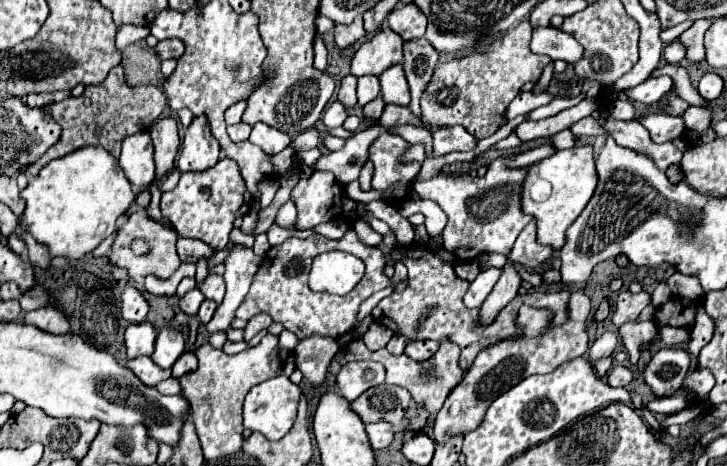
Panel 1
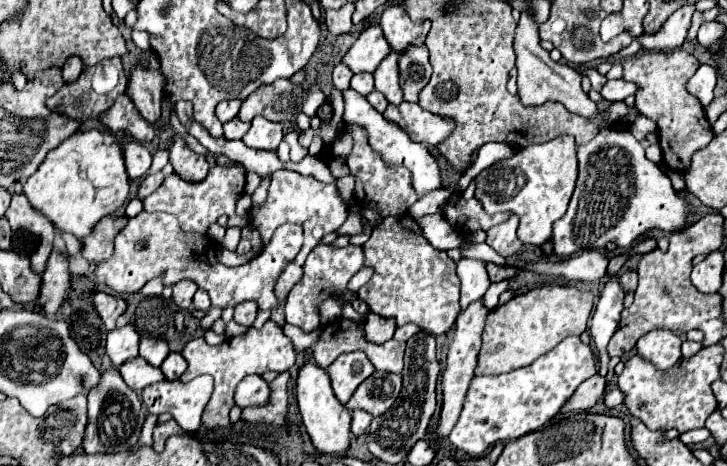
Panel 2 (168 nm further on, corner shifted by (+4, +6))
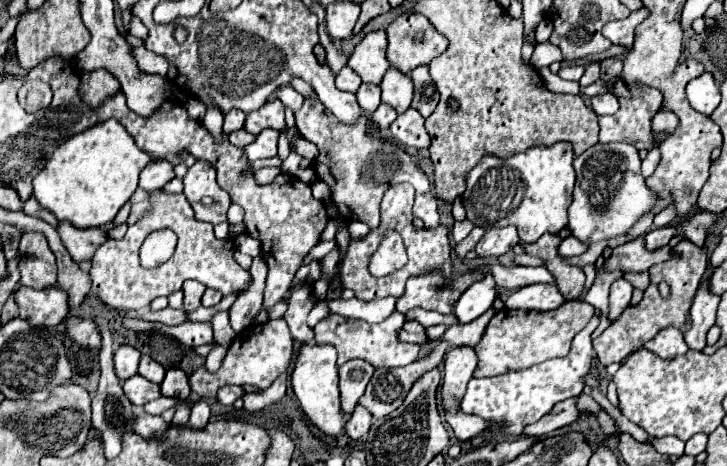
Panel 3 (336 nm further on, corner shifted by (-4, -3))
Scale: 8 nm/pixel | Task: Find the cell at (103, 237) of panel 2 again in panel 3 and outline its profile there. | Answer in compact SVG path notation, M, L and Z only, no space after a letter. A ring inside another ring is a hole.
M60 222L58 234L60 234L66 250L70 252L70 256L76 262L92 260L96 248L100 248L100 244L104 244L108 240L108 234L104 230L100 230L100 228L78 230L68 222Z

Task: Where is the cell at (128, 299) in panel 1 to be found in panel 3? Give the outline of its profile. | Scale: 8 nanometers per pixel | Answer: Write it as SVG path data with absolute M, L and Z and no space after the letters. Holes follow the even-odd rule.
M68 318L66 320L66 336L70 336L74 342L78 342L84 348L98 348L98 328L94 320L88 318Z

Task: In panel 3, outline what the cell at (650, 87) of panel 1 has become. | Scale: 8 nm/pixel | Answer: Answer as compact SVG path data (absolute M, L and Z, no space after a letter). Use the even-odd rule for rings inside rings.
M610 92L592 98L592 108L596 114L612 114L618 110L618 106L620 106L620 100Z

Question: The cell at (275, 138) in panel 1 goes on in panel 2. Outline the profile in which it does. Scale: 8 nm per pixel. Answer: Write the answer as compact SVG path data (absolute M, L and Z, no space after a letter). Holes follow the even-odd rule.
M254 117L252 127L242 137L242 141L252 149L274 151L282 141L282 135L284 135L284 127L280 123L272 123L264 117Z

